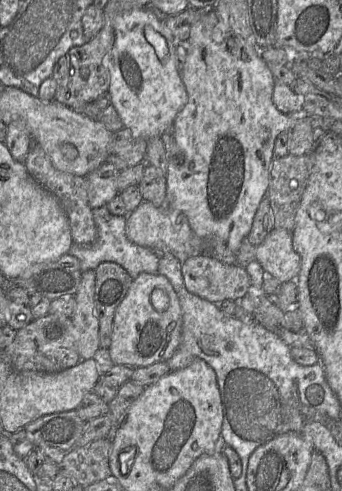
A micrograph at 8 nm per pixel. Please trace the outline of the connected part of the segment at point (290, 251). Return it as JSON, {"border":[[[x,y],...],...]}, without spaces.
{"border":[[[274,228],[257,246],[252,245],[247,238],[242,242],[235,263],[246,266],[252,260],[257,261],[266,272],[281,283],[296,280],[301,269],[301,258],[293,248],[292,231],[281,228]]]}

